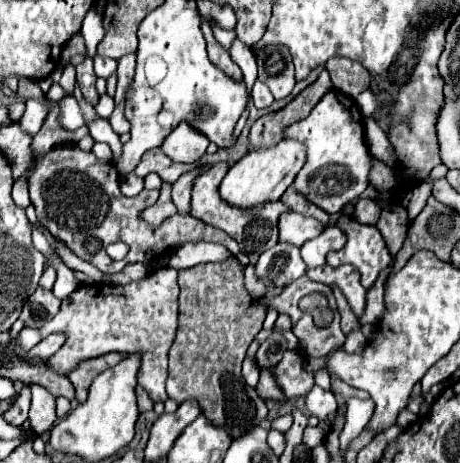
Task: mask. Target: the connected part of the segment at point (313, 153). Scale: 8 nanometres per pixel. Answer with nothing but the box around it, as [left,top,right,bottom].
[283,91,369,213]

